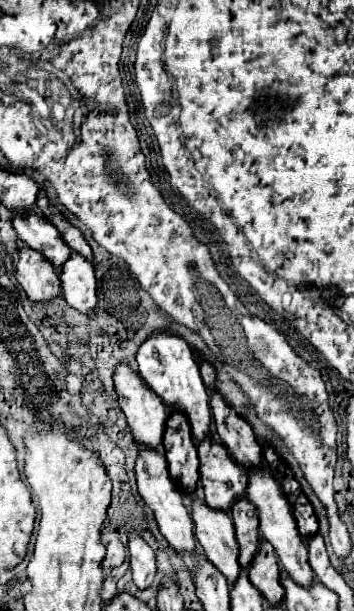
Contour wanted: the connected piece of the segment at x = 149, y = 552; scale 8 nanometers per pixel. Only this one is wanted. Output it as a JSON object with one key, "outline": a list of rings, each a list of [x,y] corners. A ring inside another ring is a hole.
{"outline":[[[129,535],[129,555],[131,555],[131,571],[133,571],[133,583],[139,589],[151,587],[155,573],[157,573],[157,563],[155,563],[155,553],[153,549],[139,537],[139,535]]]}

